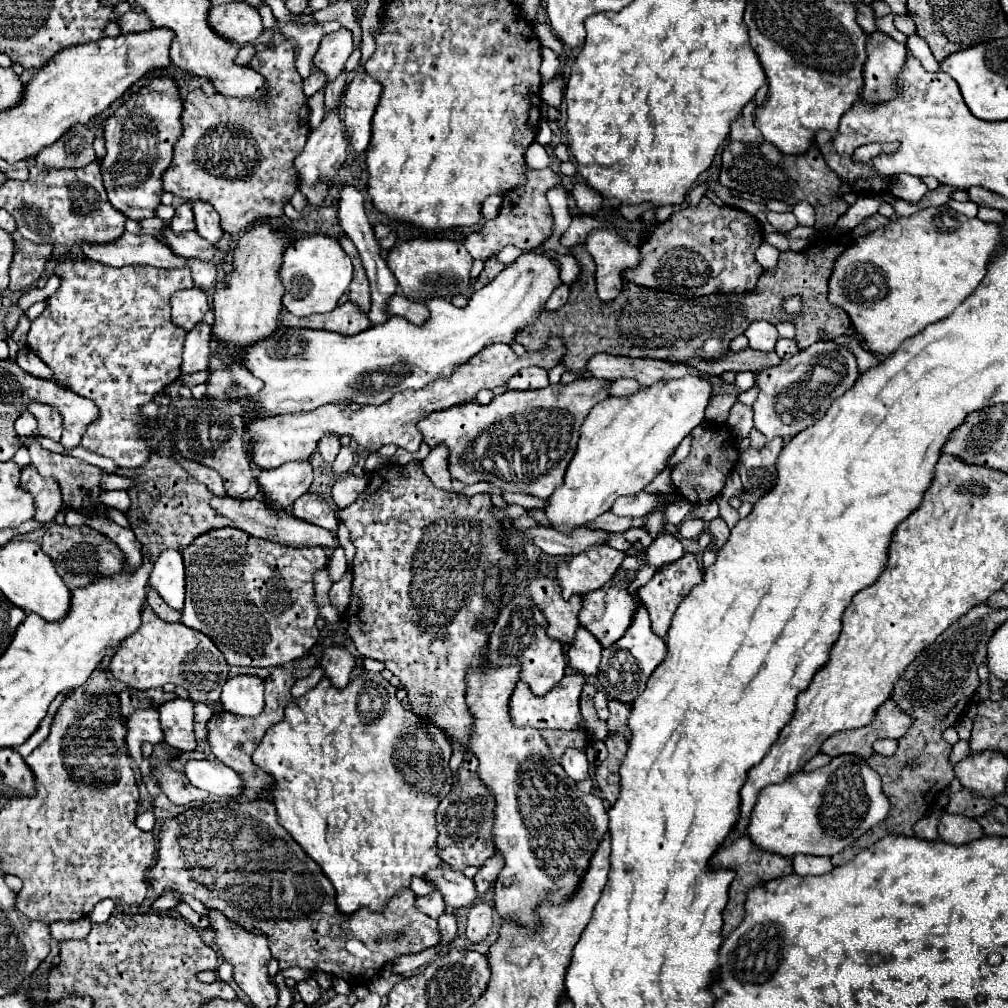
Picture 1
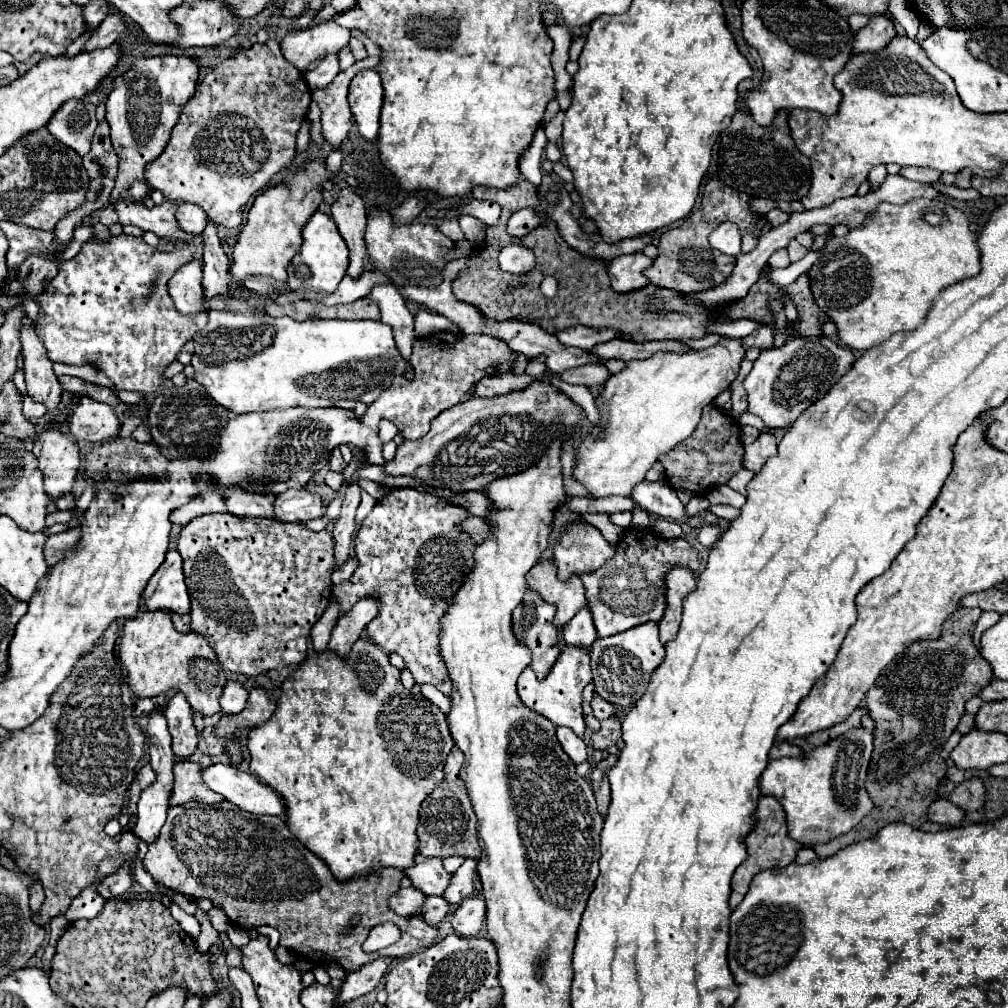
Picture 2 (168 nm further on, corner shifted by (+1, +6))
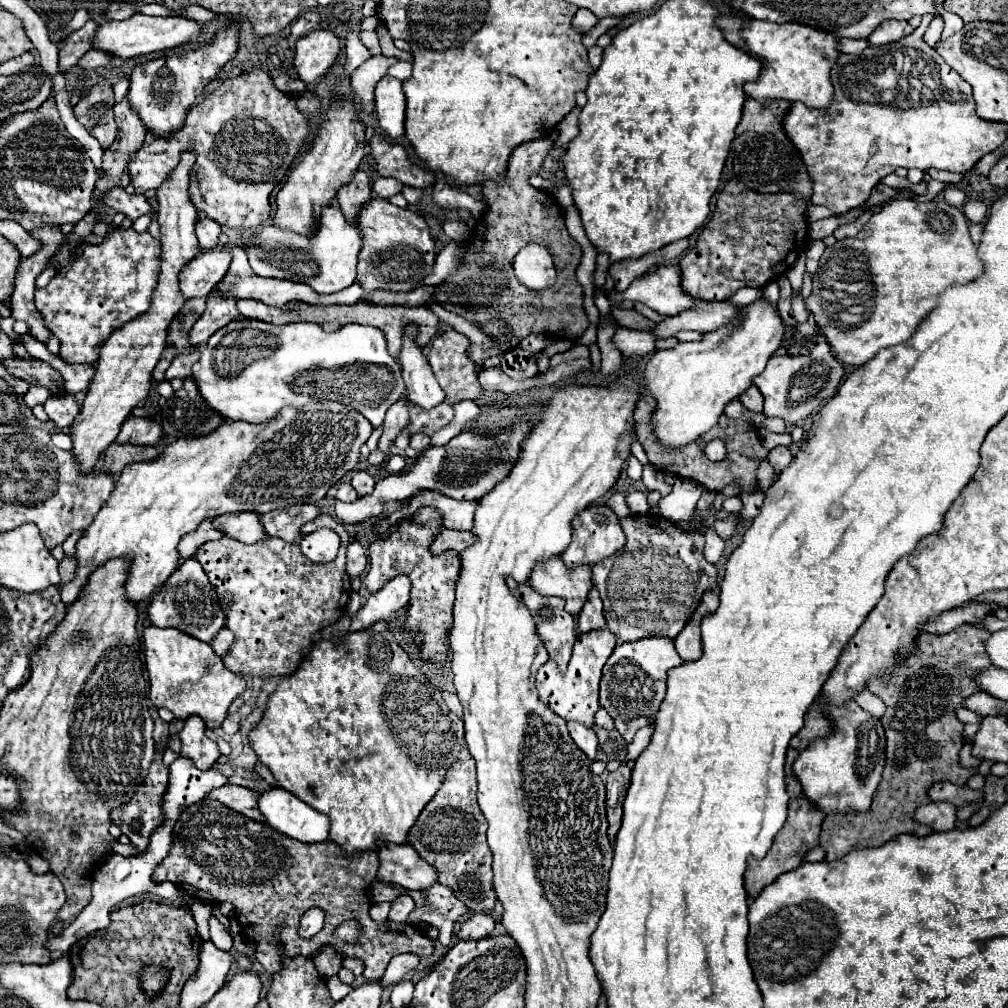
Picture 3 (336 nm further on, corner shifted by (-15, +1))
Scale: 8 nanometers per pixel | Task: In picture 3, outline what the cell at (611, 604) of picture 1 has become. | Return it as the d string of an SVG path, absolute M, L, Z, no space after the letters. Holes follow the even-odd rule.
M632 515L620 521L622 531L626 533L626 547L620 555L610 555L604 563L592 567L592 579L600 597L604 601L604 617L608 629L618 637L618 641L636 641L642 637L670 637L674 639L682 627L688 623L694 613L700 597L706 589L718 585L716 565L704 559L704 535L686 533L676 527L672 521L666 521L660 515Z

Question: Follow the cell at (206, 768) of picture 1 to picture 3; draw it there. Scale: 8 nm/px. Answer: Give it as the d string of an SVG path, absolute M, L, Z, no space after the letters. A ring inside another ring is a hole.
M272 787L262 791L258 795L258 809L272 829L292 839L302 843L320 843L328 839L330 819L286 789Z

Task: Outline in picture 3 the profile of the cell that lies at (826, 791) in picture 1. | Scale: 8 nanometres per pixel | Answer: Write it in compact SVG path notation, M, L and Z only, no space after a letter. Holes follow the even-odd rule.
M856 701L838 709L826 707L826 713L836 723L836 735L818 739L812 747L802 751L794 761L792 775L802 785L804 797L820 807L824 815L864 813L872 805L872 795L878 787L886 761L886 735L882 723L862 711Z

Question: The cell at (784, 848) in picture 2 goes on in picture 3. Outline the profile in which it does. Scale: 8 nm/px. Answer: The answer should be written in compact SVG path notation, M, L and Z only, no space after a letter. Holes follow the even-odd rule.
M788 777L786 789L788 789L788 795L790 795L788 819L786 819L784 827L776 833L774 843L772 843L768 855L764 857L764 861L750 861L748 869L746 869L746 891L748 891L750 899L756 899L764 887L768 887L770 883L776 881L778 875L782 875L786 871L792 871L792 869L798 869L806 861L804 859L806 853L812 847L818 847L818 833L820 833L820 825L822 825L824 815L804 797L804 793L802 793L796 779Z

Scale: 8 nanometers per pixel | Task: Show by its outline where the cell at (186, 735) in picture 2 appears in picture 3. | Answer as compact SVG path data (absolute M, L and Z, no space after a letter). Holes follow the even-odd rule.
M192 715L184 721L184 729L178 735L182 741L182 755L192 759L198 769L210 769L220 757L218 745L214 741L210 741L204 735L204 731L206 731L204 721L200 717Z

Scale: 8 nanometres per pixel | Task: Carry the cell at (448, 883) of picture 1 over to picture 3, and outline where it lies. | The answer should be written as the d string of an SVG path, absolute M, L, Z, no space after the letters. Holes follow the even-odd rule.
M378 843L378 855L380 855L380 879L386 883L398 883L404 889L410 891L426 891L428 887L438 883L438 871L432 867L428 861L424 861L412 847L408 845L388 845L388 843Z

